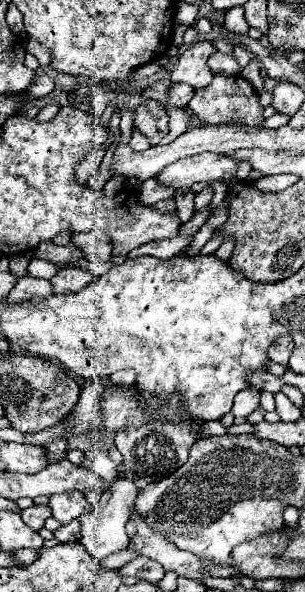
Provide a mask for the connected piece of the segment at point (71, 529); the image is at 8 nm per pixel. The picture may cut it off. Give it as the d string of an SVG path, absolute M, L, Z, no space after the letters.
M73 519L71 523L59 527L55 533L53 533L61 543L69 543L69 541L77 541L77 537L81 537L81 523L77 519Z

